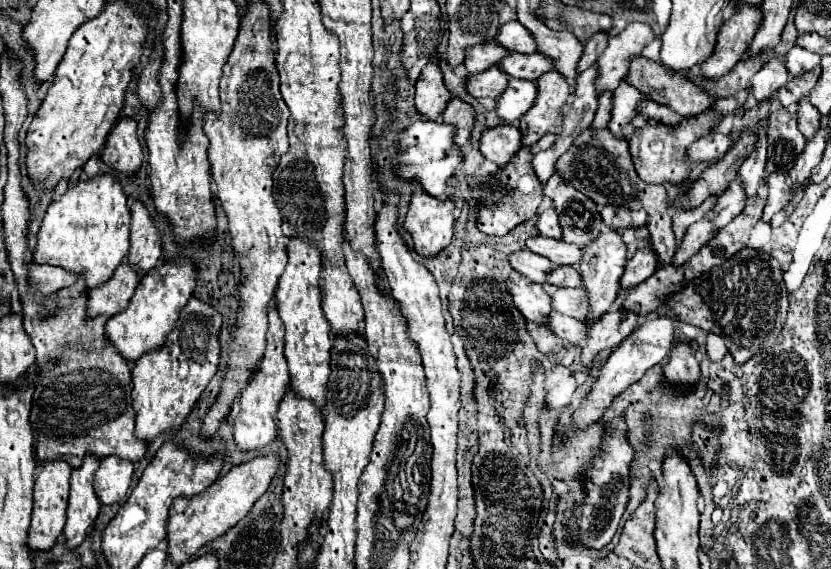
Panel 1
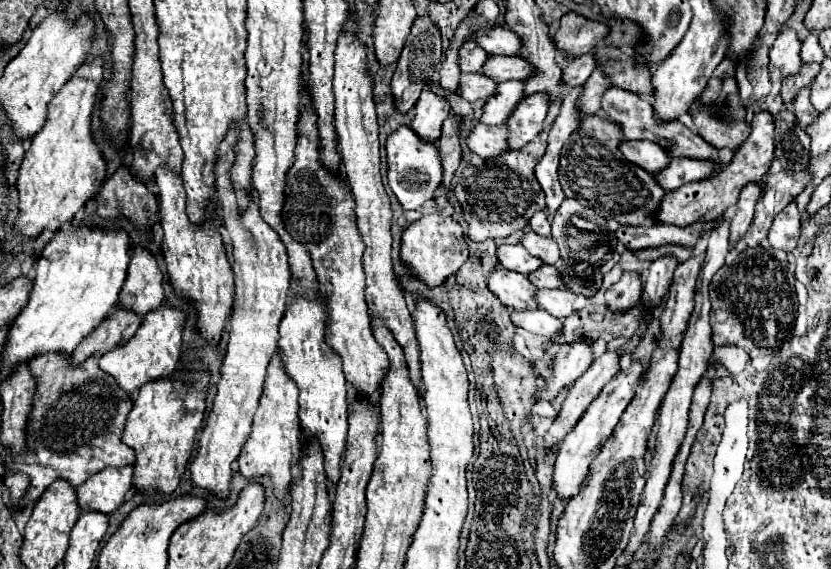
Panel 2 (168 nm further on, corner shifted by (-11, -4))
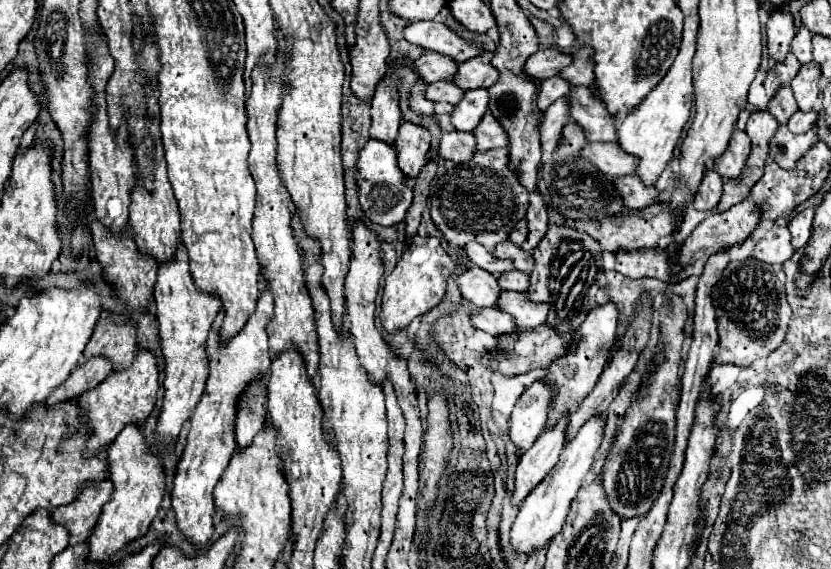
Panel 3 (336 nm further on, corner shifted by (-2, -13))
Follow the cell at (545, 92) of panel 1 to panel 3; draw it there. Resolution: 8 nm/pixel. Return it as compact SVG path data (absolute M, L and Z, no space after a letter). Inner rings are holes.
M484 113L480 125L476 125L476 129L472 131L474 139L476 139L476 151L486 151L486 149L494 149L494 147L506 147L508 145L508 137L504 133L504 129L500 127L500 123L492 117L492 113Z

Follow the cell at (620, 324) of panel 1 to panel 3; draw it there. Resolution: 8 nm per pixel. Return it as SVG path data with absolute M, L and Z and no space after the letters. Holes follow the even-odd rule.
M564 415L550 431L542 433L536 443L520 457L514 479L514 495L512 505L520 505L524 497L552 471L562 449L564 449L564 431L568 425L568 417Z

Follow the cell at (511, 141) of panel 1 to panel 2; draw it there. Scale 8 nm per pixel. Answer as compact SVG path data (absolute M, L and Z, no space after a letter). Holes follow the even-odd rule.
M475 124L471 136L467 138L467 144L477 156L487 160L489 156L501 156L501 152L509 150L507 138L509 136L507 136L505 124L501 124L501 126Z

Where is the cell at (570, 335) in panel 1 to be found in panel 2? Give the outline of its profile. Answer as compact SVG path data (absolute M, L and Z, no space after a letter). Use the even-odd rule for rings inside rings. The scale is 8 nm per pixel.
M527 310L527 312L511 312L511 320L515 326L525 328L527 332L545 336L545 338L561 338L561 320L549 316L545 310Z

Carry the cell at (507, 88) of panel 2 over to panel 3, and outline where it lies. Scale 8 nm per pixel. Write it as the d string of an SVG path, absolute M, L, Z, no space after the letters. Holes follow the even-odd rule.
M474 89L474 91L464 91L464 97L460 99L458 105L454 105L452 111L452 125L456 131L472 131L482 115L488 109L488 91L486 89Z

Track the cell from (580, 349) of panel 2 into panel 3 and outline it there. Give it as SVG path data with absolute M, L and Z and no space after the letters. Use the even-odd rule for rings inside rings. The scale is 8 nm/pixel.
M532 383L518 399L510 415L510 441L516 445L516 455L524 455L540 437L550 411L552 391L542 383Z

